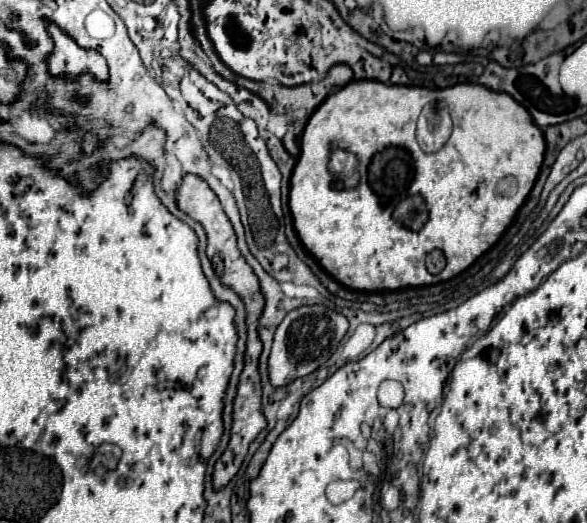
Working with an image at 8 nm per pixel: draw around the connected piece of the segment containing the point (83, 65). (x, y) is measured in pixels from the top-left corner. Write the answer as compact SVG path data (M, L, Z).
M48 25L48 31L54 39L54 53L48 57L52 75L76 77L80 73L92 73L96 79L108 79L108 67L104 57L98 51L88 51L78 47L62 29Z

